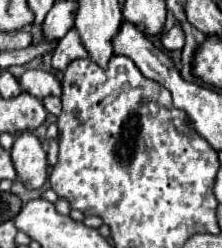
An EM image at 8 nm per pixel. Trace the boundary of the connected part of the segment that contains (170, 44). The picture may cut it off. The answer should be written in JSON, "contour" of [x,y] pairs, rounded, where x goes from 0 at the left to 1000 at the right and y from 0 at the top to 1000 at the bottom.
{"contour":[[[779,105],[761,129],[734,129],[734,137],[725,137],[725,161],[716,161],[716,169],[725,169],[734,194],[752,194],[752,202],[815,202],[815,177],[833,177],[833,153],[815,145],[815,113]]]}

